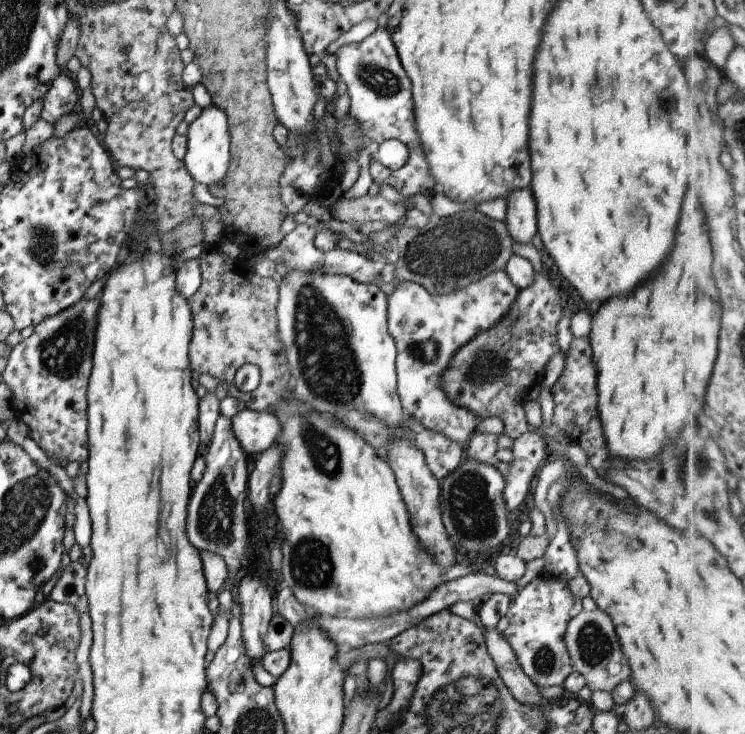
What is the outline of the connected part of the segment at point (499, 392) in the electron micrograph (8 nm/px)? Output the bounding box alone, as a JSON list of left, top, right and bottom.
[441,264,564,439]

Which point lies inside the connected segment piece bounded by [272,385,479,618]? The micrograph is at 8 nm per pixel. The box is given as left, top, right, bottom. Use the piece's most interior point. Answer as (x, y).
(349, 550)

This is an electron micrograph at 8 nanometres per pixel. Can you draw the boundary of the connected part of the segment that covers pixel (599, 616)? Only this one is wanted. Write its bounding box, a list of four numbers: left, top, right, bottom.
[565,610,632,692]

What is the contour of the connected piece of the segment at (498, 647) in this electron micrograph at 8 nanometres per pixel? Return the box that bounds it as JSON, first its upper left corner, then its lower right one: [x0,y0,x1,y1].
[484,629,544,706]

